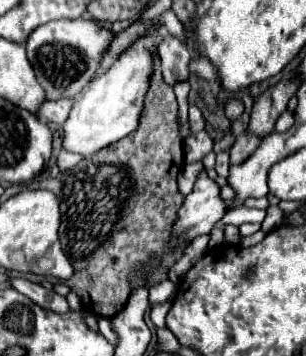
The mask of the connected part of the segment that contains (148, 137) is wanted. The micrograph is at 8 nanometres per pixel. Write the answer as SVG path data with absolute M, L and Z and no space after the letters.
M155 67L155 77L151 81L143 117L135 133L93 153L57 177L37 179L37 183L45 181L45 189L55 193L61 203L63 223L59 235L75 269L65 285L81 297L83 309L97 313L99 317L113 317L123 309L131 295L127 277L135 265L141 261L149 263L151 253L157 253L163 259L159 271L151 273L149 267L151 287L153 283L167 279L167 269L183 253L181 249L173 255L167 253L171 225L183 203L183 195L177 189L177 175L185 165L183 141L175 123L177 101L173 89L161 81L159 67Z

